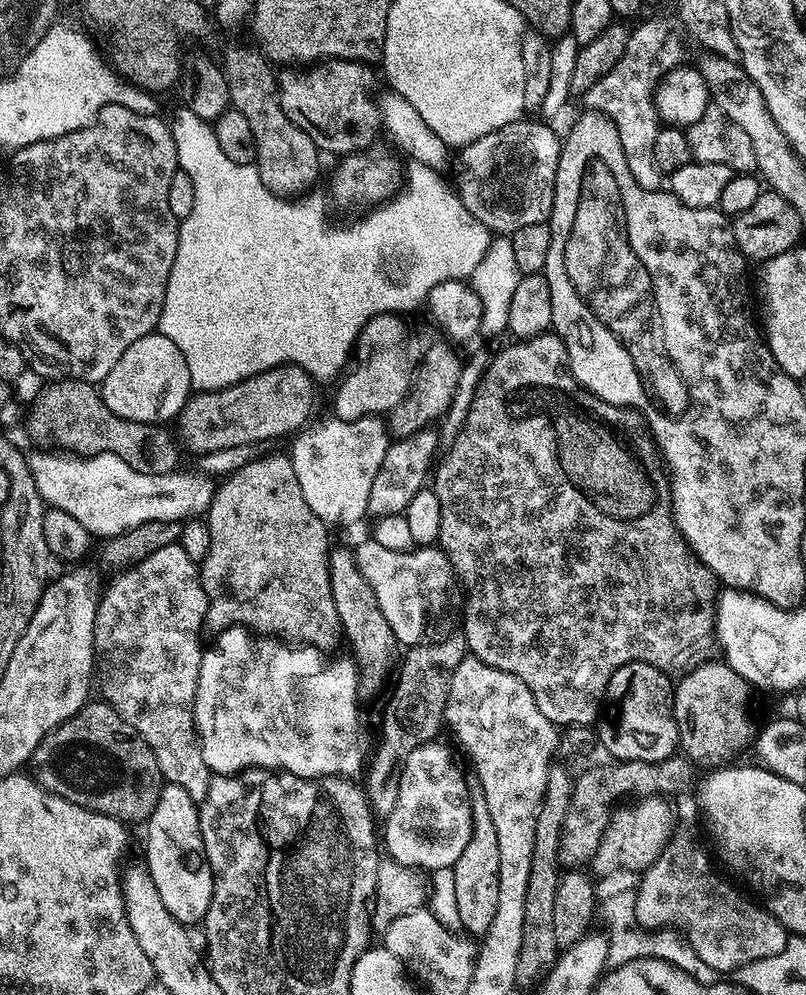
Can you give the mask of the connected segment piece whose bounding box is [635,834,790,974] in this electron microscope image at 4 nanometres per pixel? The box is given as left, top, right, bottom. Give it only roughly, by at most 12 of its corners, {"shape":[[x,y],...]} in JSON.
{"shape":[[673,835],[635,889],[637,925],[675,930],[718,974],[790,933]]}

